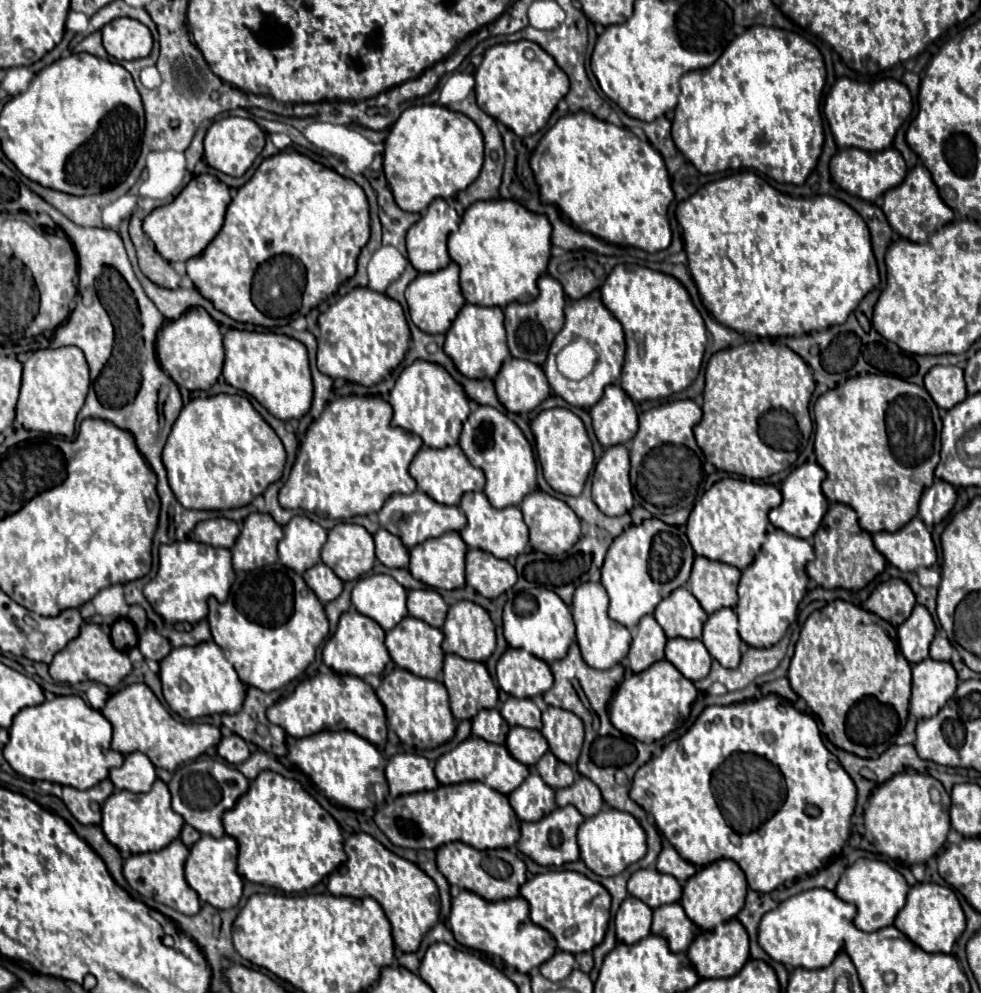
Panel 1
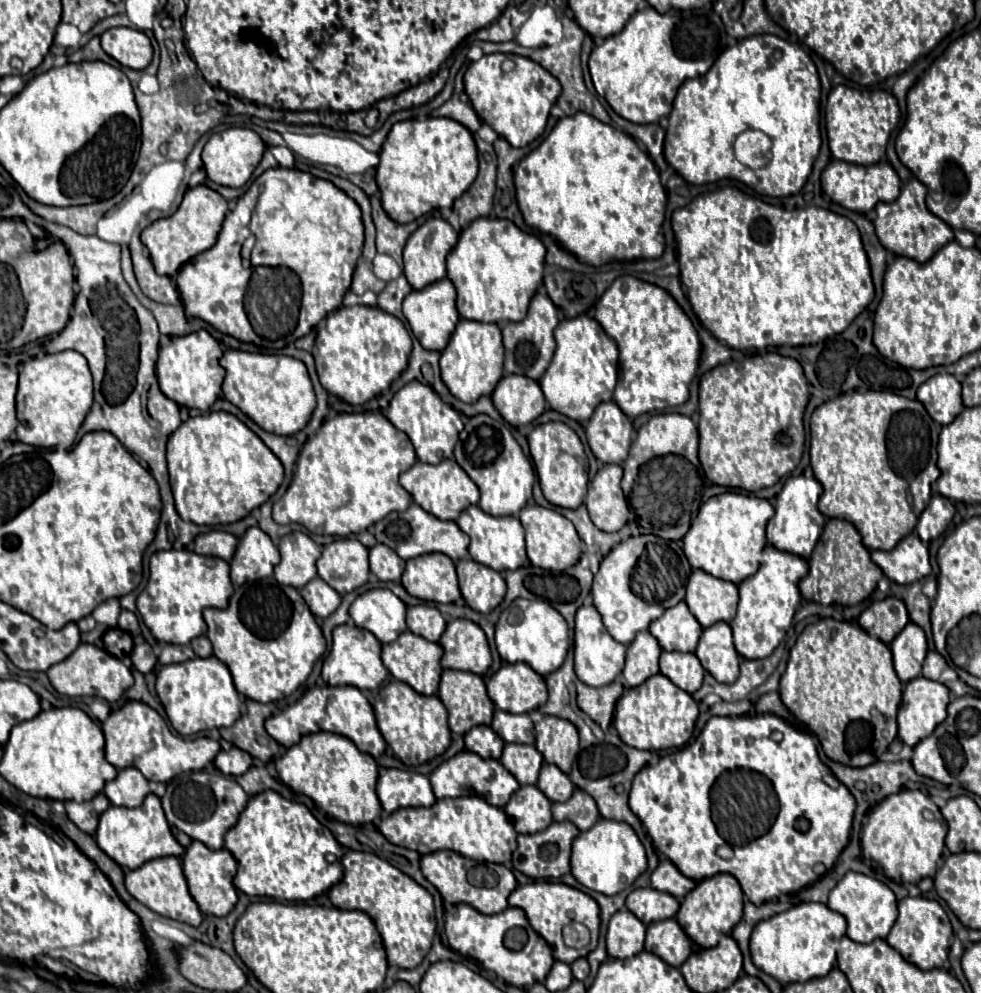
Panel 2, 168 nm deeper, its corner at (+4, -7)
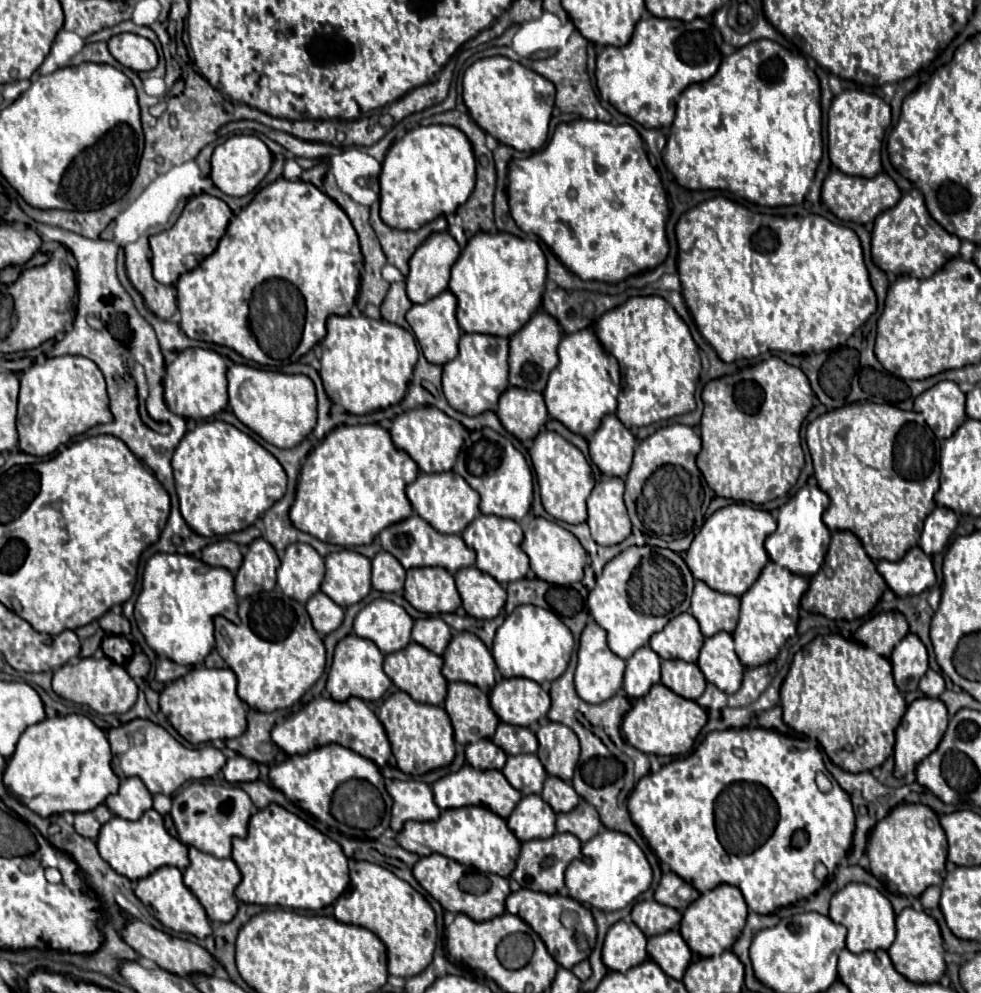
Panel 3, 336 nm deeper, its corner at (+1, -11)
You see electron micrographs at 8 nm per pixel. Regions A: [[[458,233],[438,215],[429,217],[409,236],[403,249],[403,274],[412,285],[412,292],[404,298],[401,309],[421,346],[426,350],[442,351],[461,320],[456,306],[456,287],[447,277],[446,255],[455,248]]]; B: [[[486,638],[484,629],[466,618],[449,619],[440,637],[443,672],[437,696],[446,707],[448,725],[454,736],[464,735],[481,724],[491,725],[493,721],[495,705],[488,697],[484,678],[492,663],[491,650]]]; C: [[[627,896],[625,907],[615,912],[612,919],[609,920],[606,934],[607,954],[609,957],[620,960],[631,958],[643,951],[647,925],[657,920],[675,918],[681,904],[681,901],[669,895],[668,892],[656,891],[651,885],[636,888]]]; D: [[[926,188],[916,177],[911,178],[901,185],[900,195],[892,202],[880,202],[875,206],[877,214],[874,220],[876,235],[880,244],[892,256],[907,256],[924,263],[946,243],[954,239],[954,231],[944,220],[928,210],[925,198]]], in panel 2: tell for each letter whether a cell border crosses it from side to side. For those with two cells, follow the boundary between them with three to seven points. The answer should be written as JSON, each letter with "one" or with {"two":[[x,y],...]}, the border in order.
{"A":{"two":[[446,277],[437,279],[419,289],[412,289]]},"B":{"two":[[443,669],[461,669],[483,676]]},"C":{"two":[[625,907],[636,915],[647,924]]},"D":"one"}

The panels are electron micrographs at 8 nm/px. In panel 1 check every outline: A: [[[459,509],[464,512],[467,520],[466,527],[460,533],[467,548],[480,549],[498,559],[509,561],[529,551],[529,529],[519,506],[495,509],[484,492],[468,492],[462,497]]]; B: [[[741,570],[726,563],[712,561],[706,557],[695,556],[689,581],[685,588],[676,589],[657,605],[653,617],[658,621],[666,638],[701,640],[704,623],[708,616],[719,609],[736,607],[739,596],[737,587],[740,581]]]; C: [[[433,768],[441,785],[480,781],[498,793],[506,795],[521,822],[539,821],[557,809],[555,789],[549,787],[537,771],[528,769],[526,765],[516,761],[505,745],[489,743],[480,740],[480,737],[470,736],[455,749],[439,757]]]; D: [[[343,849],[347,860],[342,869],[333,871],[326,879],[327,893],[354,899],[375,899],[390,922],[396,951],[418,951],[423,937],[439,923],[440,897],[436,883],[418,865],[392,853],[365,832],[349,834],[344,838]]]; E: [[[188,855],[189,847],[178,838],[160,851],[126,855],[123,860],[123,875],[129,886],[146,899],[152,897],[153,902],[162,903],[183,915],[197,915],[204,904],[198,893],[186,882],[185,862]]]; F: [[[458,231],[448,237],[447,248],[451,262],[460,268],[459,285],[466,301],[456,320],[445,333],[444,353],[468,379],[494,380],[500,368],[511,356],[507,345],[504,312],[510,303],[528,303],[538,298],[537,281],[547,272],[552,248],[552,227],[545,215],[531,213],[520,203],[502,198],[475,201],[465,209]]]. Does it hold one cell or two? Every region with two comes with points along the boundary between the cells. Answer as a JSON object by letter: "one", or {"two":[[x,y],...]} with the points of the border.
{"A":"one","B":{"two":[[685,588],[697,601],[708,614]]},"C":{"two":[[531,770],[522,782],[506,795]]},"D":"one","E":"one","F":{"two":[[466,302],[482,306],[500,306],[502,308]]}}

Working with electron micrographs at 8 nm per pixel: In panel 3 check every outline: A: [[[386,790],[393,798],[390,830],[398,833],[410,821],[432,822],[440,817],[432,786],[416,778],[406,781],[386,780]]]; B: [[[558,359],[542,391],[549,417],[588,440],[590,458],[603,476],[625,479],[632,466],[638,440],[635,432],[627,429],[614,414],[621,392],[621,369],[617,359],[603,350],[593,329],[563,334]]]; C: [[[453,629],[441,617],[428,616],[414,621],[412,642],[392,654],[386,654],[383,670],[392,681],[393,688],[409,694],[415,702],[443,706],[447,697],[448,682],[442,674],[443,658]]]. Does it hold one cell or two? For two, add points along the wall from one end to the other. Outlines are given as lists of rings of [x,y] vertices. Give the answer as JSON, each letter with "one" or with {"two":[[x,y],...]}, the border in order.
{"A":"one","B":{"two":[[613,414],[609,413],[602,418],[589,439]]},"C":{"two":[[412,641],[414,640],[430,651],[441,655]]}}

